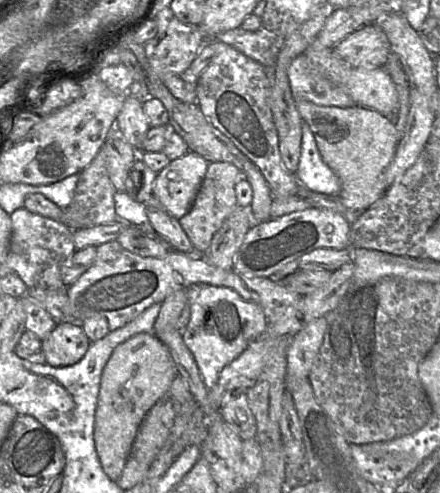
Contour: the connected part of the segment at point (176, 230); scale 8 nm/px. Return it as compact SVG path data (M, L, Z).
M151 194L146 201L147 216L157 234L165 238L174 250L181 253L190 253L194 246L184 230L179 220L172 217Z

